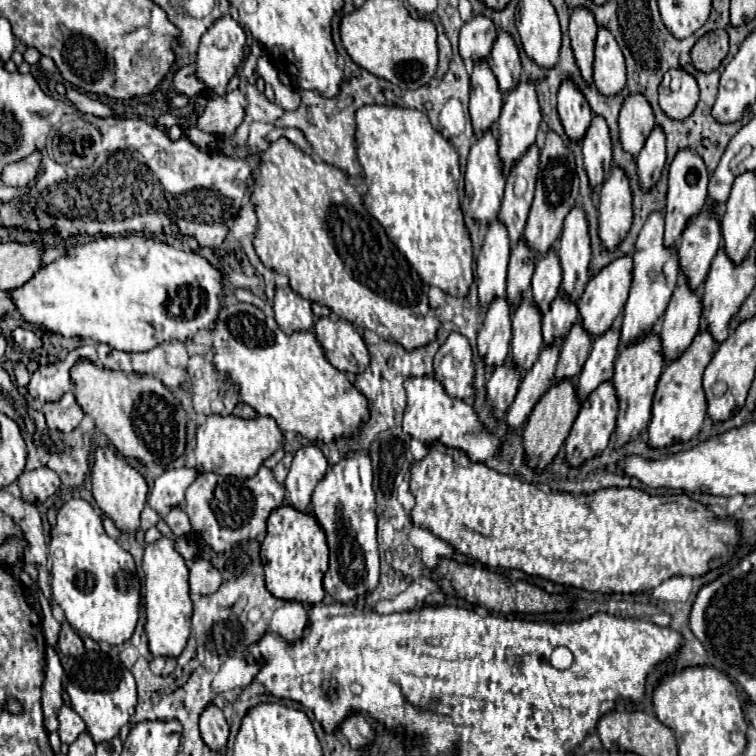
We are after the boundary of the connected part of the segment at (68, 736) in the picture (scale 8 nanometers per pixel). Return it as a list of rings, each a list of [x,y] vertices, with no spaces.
[[[62,705],[60,707],[60,711],[58,711],[58,723],[60,723],[60,727],[58,727],[60,741],[62,743],[68,743],[68,745],[74,743],[74,739],[82,731],[86,731],[86,725],[84,725],[82,717],[72,707],[68,707],[68,705]]]

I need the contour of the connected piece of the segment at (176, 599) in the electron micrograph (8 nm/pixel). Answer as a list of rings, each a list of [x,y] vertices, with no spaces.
[[[162,537],[160,541],[146,545],[142,569],[146,573],[146,635],[148,647],[154,657],[178,657],[186,647],[190,635],[192,601],[188,593],[188,567],[176,553],[172,541]]]

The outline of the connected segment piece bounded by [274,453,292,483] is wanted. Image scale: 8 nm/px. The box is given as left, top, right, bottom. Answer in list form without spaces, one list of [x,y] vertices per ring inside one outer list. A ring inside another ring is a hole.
[[[286,453],[286,457],[284,457],[276,467],[274,467],[274,477],[276,477],[276,481],[278,481],[278,483],[284,483],[286,475],[288,475],[290,461],[292,461],[292,455],[288,455],[288,453]]]

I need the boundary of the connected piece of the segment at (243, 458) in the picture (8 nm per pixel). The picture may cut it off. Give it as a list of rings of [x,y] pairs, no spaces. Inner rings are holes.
[[[210,415],[206,423],[196,433],[198,445],[196,445],[196,469],[200,473],[210,471],[216,475],[234,475],[234,477],[254,477],[260,465],[276,453],[284,445],[282,431],[276,427],[274,419],[268,417],[256,417],[256,419],[240,419],[234,415],[222,417],[222,415]]]

